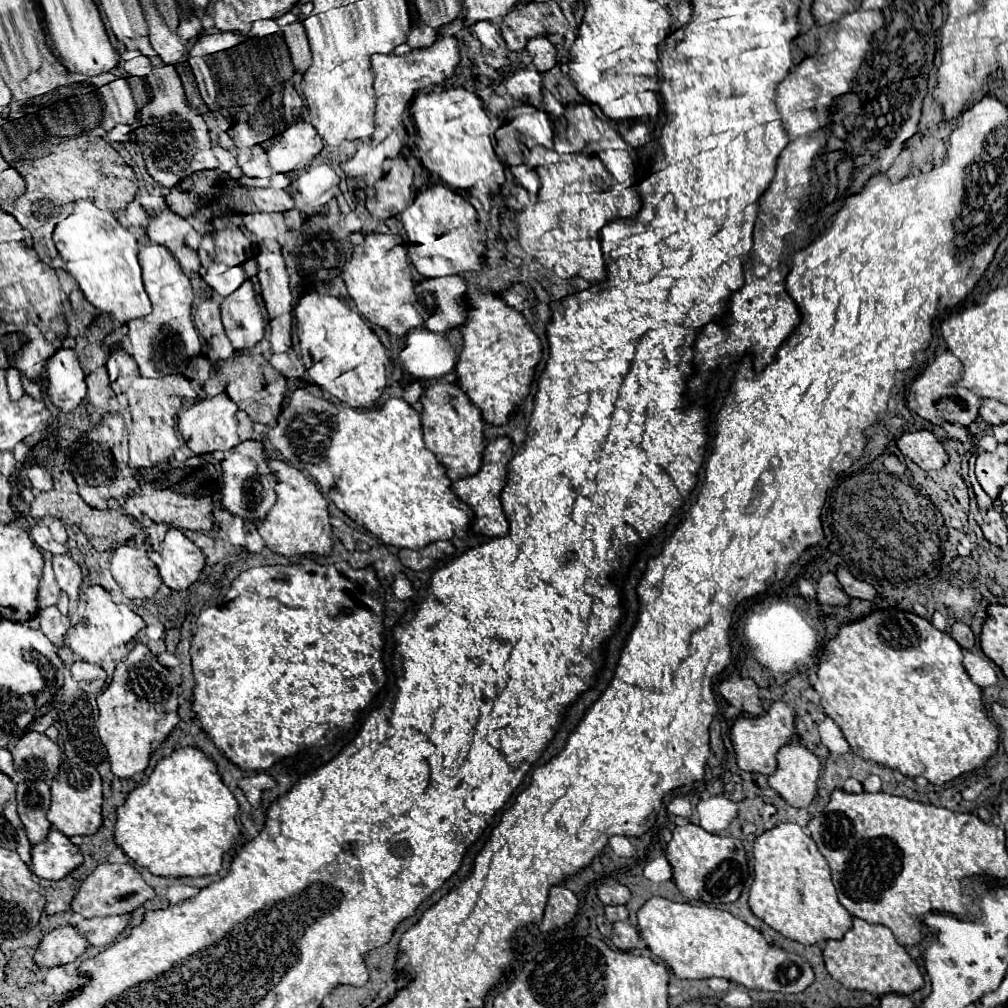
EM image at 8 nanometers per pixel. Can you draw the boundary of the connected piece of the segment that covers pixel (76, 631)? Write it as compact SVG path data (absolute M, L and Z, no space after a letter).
M90 585L88 589L84 589L80 593L78 605L68 615L68 621L70 621L70 627L66 633L68 645L82 661L88 661L88 663L102 661L112 647L126 645L146 625L144 619L140 615L136 615L132 609L128 609L126 605L116 605L112 601L110 593L106 589L102 589L100 585Z

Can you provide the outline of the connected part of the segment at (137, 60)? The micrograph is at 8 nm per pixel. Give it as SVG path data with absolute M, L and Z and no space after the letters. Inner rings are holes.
M138 55L130 61L124 63L124 71L128 75L136 75L136 77L146 77L150 71L152 71L152 65L150 65L150 59L144 57L144 55Z

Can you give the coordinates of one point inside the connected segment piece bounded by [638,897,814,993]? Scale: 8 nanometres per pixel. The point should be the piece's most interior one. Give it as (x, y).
(695, 942)

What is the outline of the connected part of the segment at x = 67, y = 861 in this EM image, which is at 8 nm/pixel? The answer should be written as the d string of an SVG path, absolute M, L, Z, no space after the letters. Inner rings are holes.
M54 827L42 843L32 845L32 871L42 879L58 881L82 865L82 861L80 849Z

